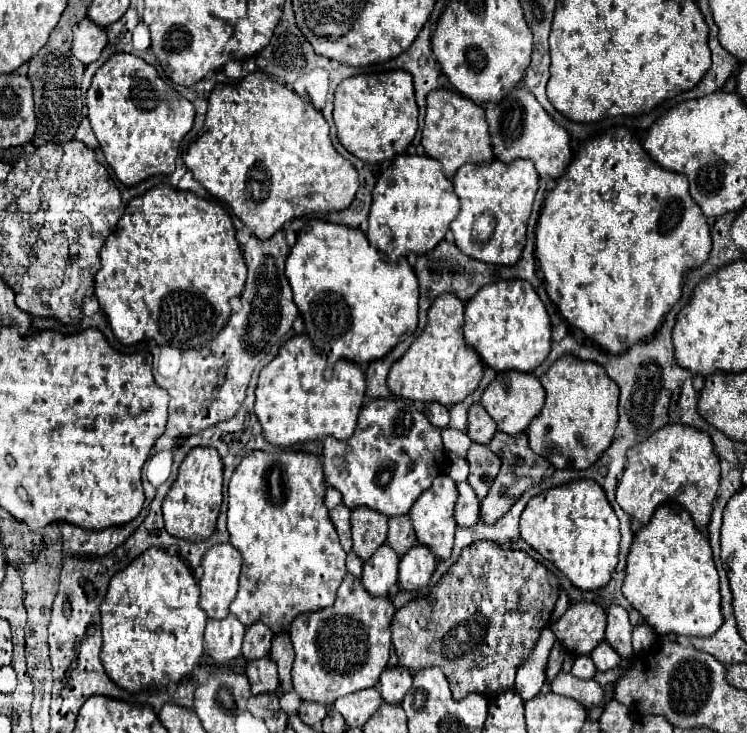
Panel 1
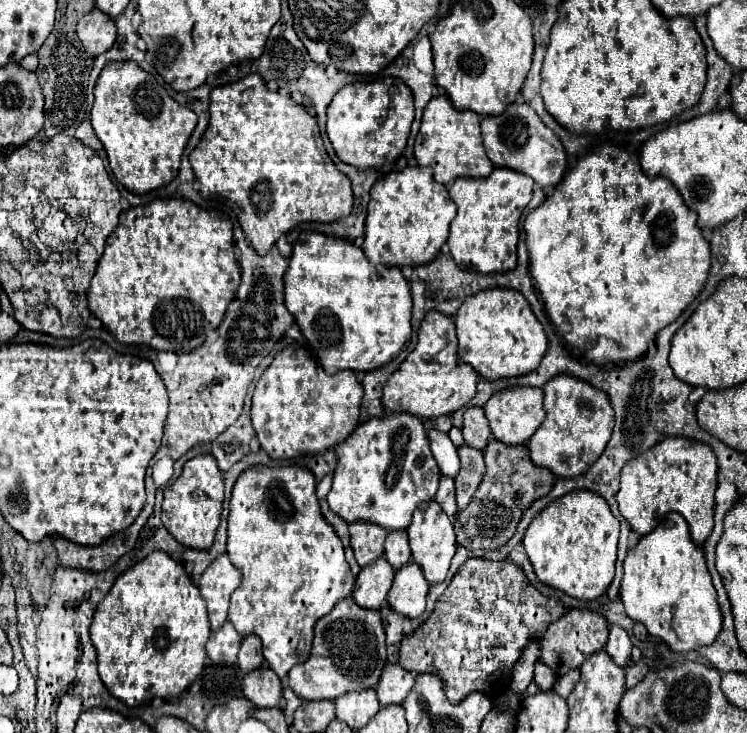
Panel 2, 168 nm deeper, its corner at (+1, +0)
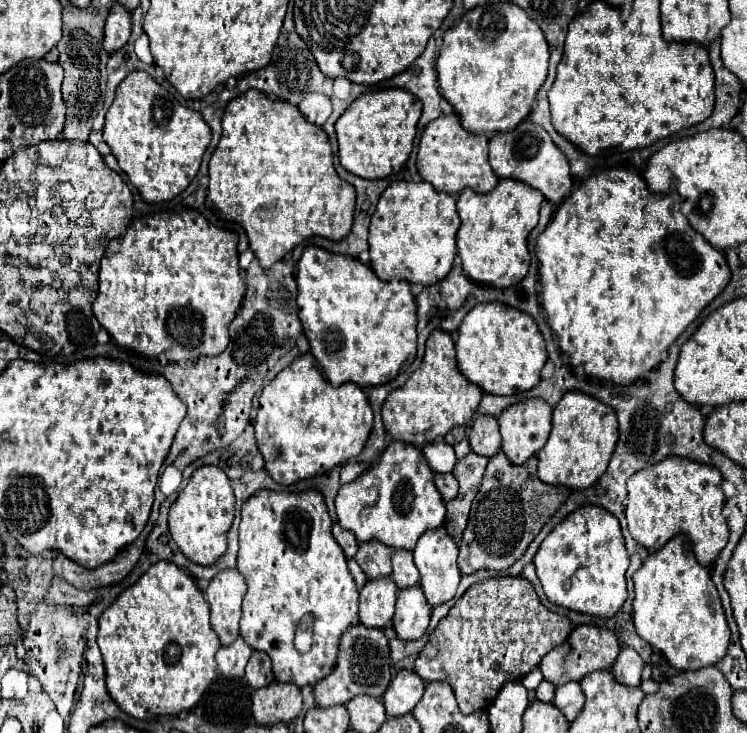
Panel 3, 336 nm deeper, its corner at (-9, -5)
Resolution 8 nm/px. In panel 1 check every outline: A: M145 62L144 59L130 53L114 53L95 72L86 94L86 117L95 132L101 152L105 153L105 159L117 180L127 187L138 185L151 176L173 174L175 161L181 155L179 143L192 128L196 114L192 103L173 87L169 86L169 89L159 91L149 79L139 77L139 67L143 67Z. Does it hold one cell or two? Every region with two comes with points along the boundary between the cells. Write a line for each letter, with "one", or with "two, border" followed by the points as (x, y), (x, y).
A: one

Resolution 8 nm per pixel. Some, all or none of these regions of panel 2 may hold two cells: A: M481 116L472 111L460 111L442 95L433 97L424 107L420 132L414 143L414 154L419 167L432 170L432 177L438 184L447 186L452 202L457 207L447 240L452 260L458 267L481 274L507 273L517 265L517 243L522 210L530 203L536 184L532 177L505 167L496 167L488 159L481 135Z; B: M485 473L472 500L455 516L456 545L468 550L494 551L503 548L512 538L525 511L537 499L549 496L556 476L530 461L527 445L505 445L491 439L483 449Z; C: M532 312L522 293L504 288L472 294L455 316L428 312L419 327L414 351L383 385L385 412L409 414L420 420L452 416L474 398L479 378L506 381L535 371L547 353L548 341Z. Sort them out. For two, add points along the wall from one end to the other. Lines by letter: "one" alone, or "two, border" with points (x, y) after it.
A: two, border (494, 168), (486, 177), (460, 176), (447, 186)
B: one
C: two, border (453, 316), (456, 335), (456, 355), (466, 362), (479, 377)

